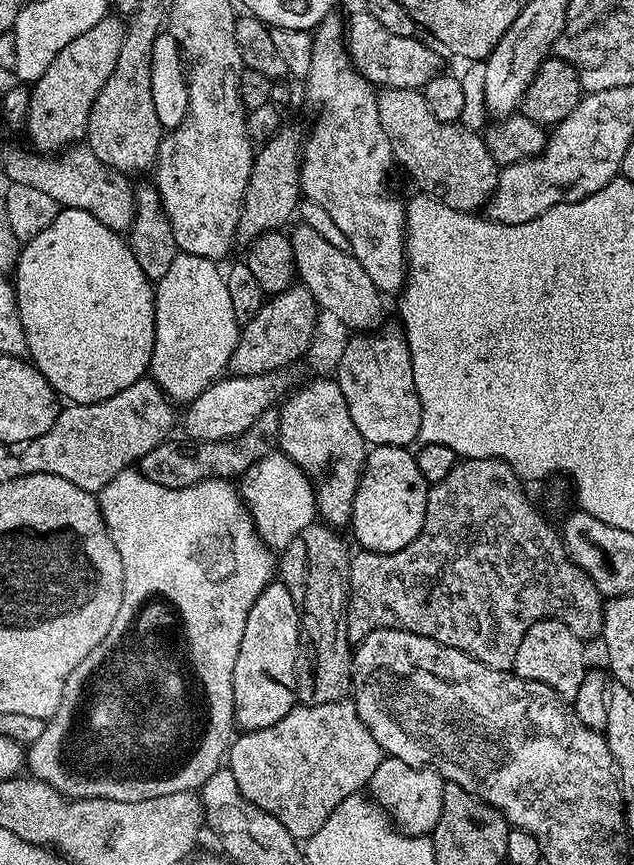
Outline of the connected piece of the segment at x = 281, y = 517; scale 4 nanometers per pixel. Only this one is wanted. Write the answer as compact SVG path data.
M279 450L269 452L244 472L238 480L238 491L248 505L256 531L273 550L284 549L298 533L317 519L313 481Z

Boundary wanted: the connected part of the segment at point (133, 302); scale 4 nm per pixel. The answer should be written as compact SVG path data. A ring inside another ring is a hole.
M61 208L42 234L21 247L20 261L14 269L14 287L26 330L28 356L57 397L65 396L65 401L74 404L93 404L114 398L126 386L145 379L155 338L154 284L142 274L138 258L134 258L121 233L102 226L86 210Z

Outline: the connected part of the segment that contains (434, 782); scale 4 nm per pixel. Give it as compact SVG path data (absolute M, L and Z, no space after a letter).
M385 755L378 770L370 778L367 791L401 832L410 836L428 836L436 829L442 814L442 794L445 779L434 768L407 764L398 758Z

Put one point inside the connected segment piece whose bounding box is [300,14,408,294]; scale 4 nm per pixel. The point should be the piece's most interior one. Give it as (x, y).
(344, 164)

